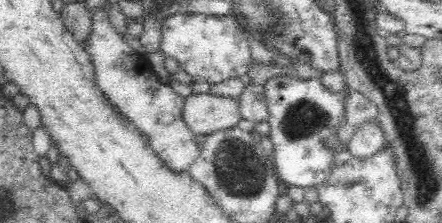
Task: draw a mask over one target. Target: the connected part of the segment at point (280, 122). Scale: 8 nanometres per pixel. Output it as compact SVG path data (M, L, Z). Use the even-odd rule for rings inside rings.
M286 74L269 79L264 88L276 176L285 186L315 187L334 168L333 149L327 149L321 139L338 135L345 121L342 92L327 90L319 78L302 79Z

